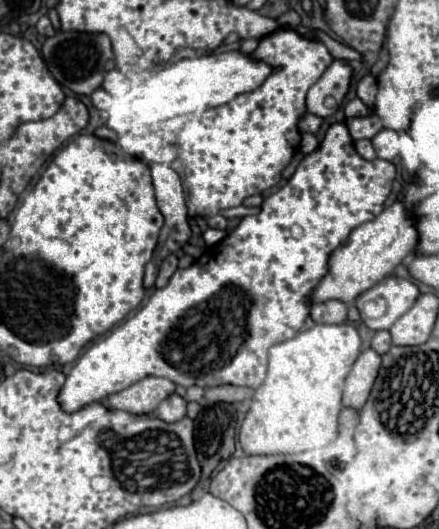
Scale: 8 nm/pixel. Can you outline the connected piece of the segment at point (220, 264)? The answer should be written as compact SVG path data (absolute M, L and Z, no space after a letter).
M332 124L322 146L300 162L288 184L264 198L258 214L244 216L232 234L208 248L192 266L176 270L170 282L158 288L140 310L132 312L122 324L94 339L82 351L60 390L60 406L66 412L76 412L146 376L164 376L184 388L194 384L202 388L220 384L258 388L266 378L270 346L300 332L310 314L312 292L328 272L330 254L354 228L374 220L382 212L394 176L396 168L392 162L380 158L368 162L360 158L348 128Z

